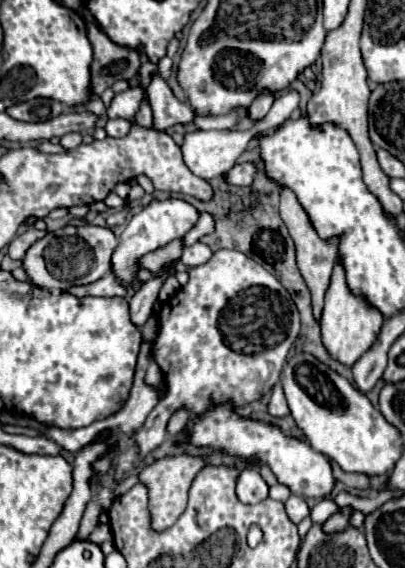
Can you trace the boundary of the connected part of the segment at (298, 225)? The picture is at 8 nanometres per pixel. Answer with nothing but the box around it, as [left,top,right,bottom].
[281,191,335,321]

